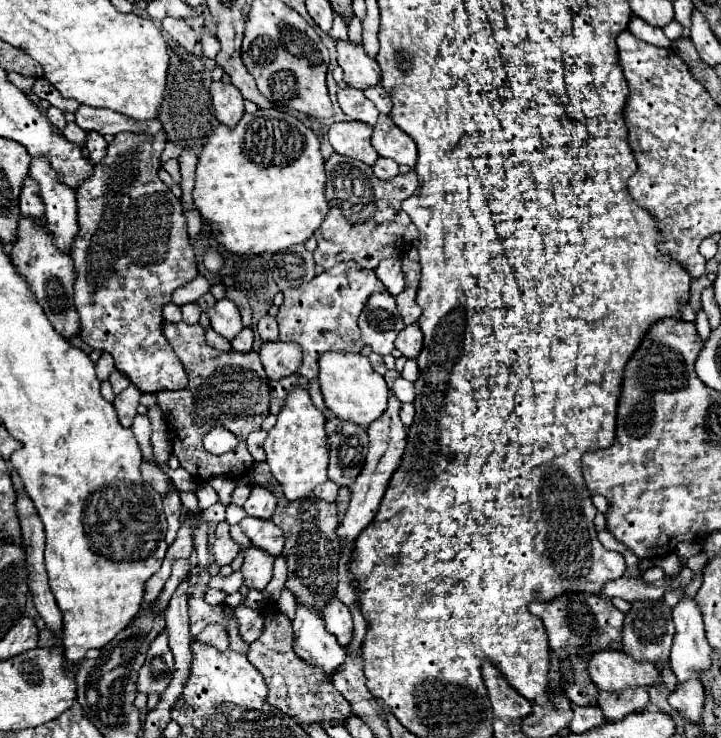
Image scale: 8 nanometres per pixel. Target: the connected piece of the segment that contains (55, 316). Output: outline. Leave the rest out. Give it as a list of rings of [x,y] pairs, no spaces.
[[[22,217],[20,229],[18,229],[18,241],[10,249],[10,259],[20,271],[20,275],[26,279],[30,291],[38,299],[40,307],[46,311],[46,317],[54,325],[54,329],[64,337],[72,339],[76,333],[80,333],[80,323],[78,323],[78,313],[74,307],[74,263],[70,255],[64,255],[56,249],[52,235],[48,235],[46,227],[38,225],[34,219]]]

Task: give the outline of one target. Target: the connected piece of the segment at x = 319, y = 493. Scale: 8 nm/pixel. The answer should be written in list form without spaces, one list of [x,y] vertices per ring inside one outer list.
[[[326,481],[326,483],[322,483],[322,485],[318,485],[316,489],[314,489],[314,495],[318,497],[318,499],[322,499],[322,501],[336,501],[336,495],[338,495],[338,485],[336,483],[332,483],[332,481]]]

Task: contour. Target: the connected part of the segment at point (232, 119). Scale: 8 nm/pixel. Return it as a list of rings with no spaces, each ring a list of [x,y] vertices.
[[[214,81],[210,93],[212,93],[216,119],[226,127],[234,127],[244,115],[244,99],[240,91],[230,83]]]

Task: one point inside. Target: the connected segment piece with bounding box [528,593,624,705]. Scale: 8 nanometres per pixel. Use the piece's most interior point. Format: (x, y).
(578, 625)

